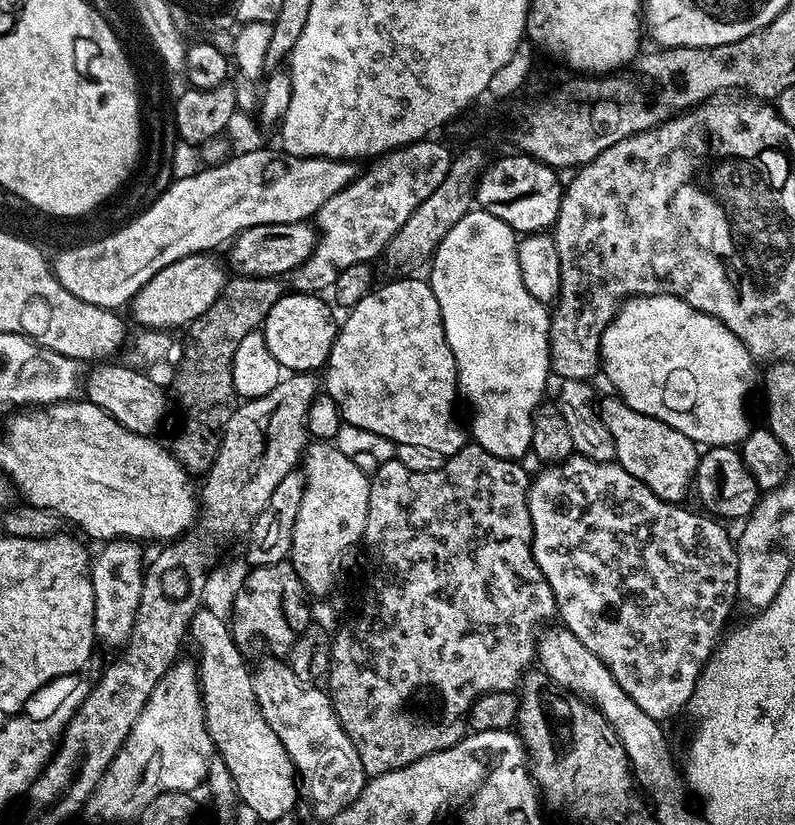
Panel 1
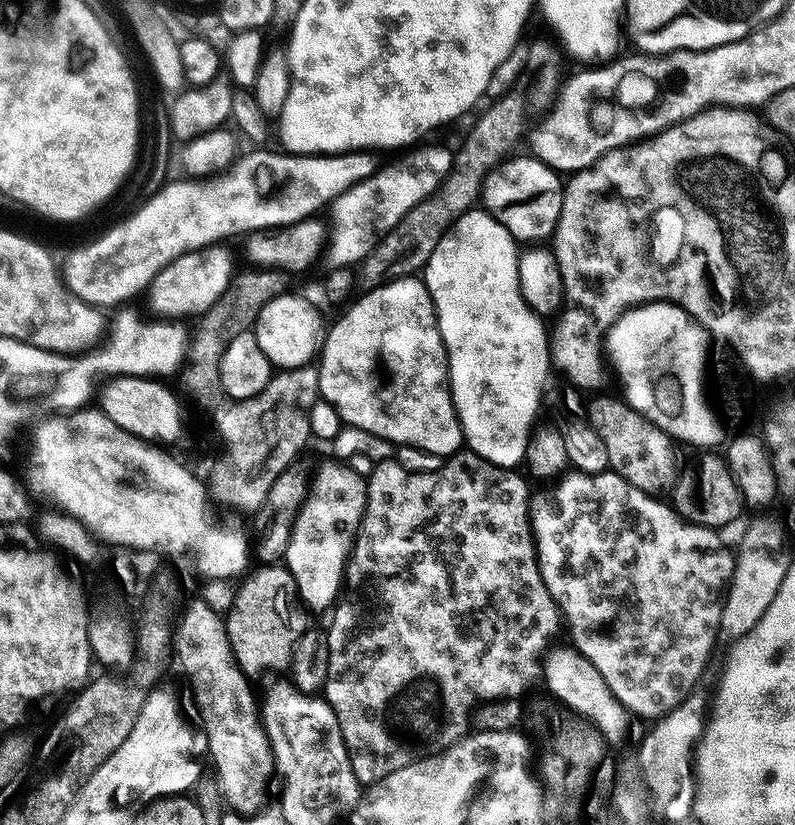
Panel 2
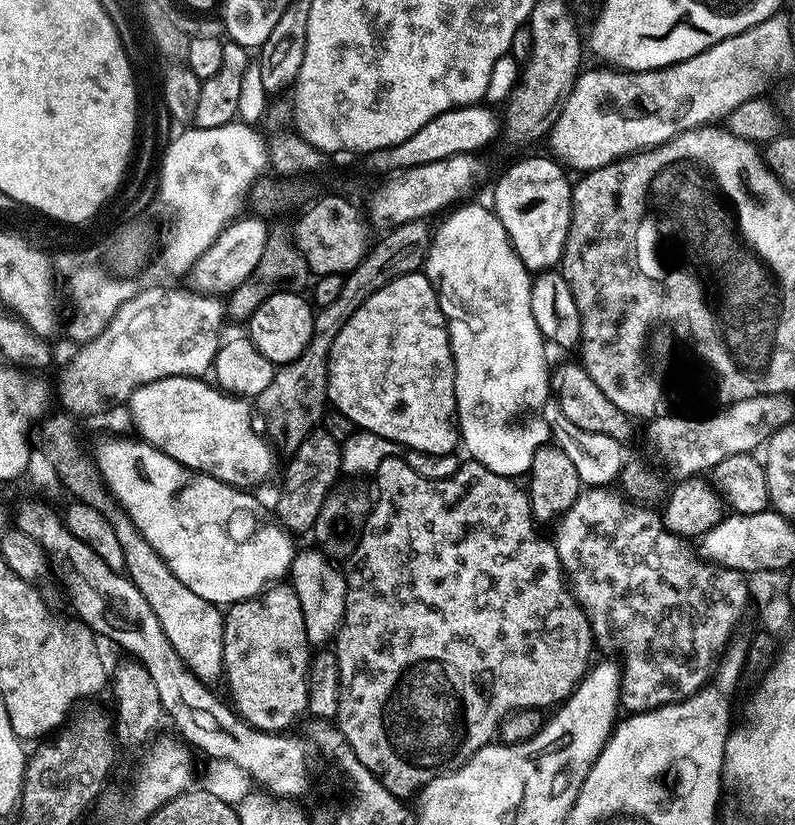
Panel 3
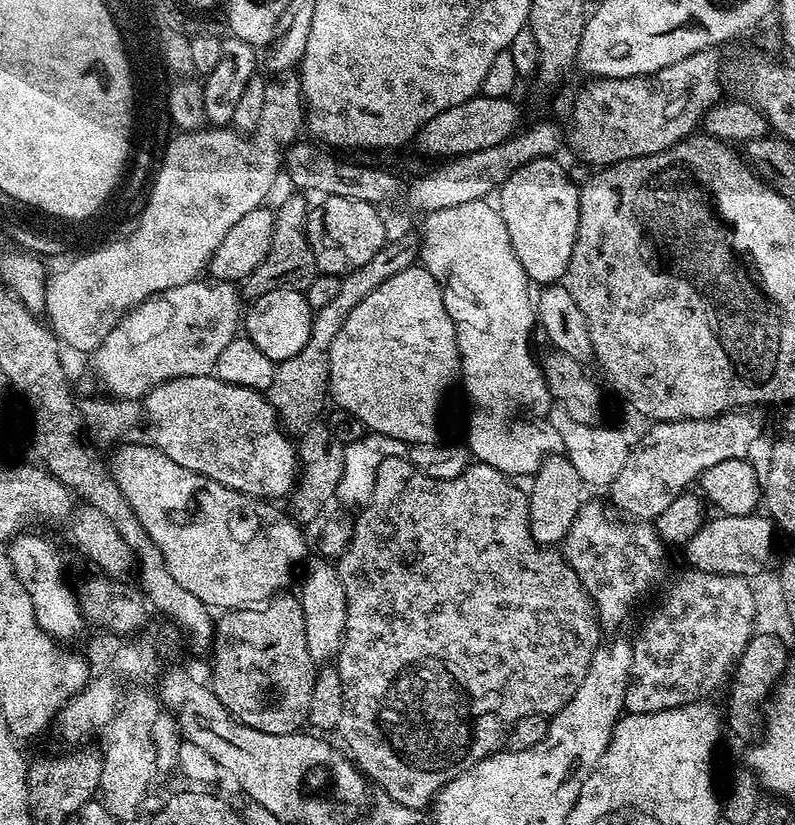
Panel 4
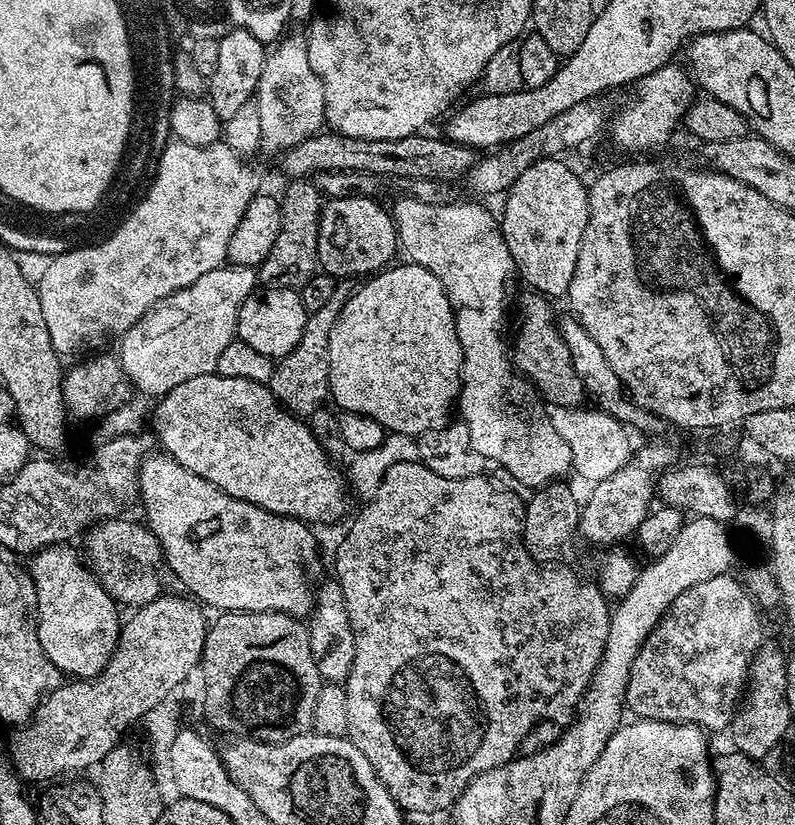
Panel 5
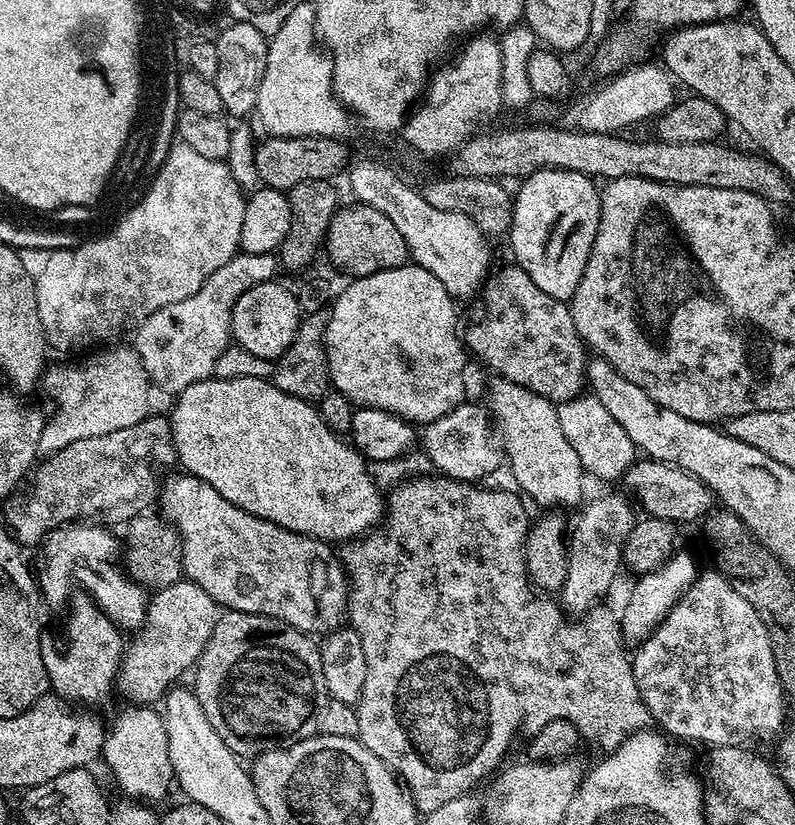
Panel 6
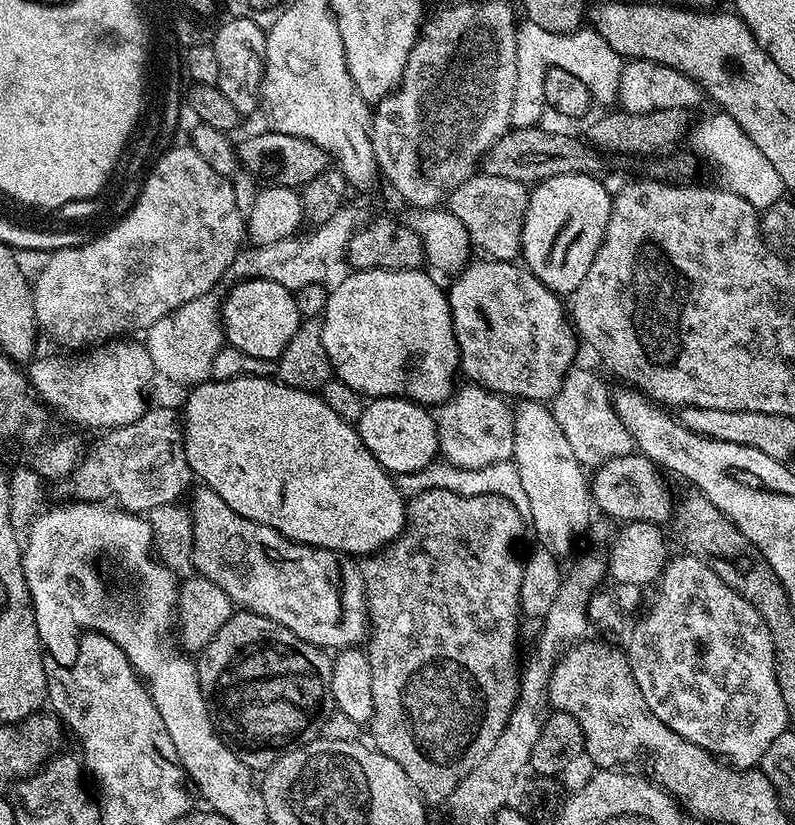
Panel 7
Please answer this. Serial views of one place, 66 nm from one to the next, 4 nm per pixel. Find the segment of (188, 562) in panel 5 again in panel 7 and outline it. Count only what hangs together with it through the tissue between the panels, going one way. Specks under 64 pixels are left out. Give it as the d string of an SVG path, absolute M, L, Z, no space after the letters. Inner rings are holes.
M207 486L193 494L190 511L194 522L192 567L220 586L237 609L270 618L315 648L343 650L367 641L368 603L360 569L351 559L299 544L270 526L242 518Z

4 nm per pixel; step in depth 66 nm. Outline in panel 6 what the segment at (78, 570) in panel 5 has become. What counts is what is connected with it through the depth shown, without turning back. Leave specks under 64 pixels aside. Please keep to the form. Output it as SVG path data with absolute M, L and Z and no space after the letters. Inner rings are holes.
M84 594L78 596L75 597L76 608L67 609L68 649L63 652L48 638L41 639L40 649L51 691L69 702L81 700L84 703L81 705L94 706L90 704L96 704L114 692L126 640L120 637L123 636L121 629L96 605L95 600Z

